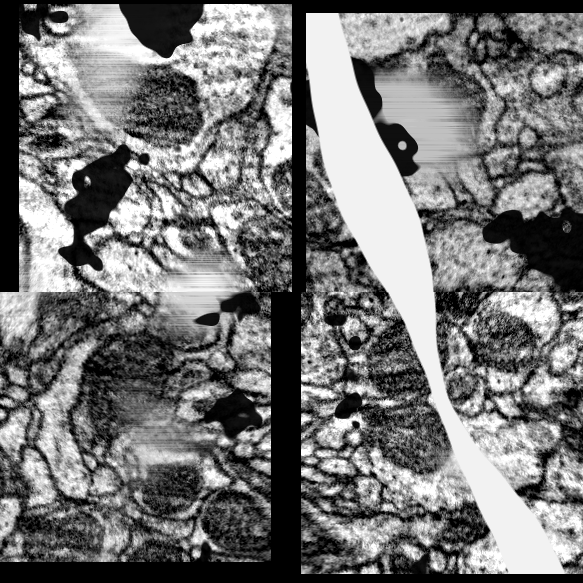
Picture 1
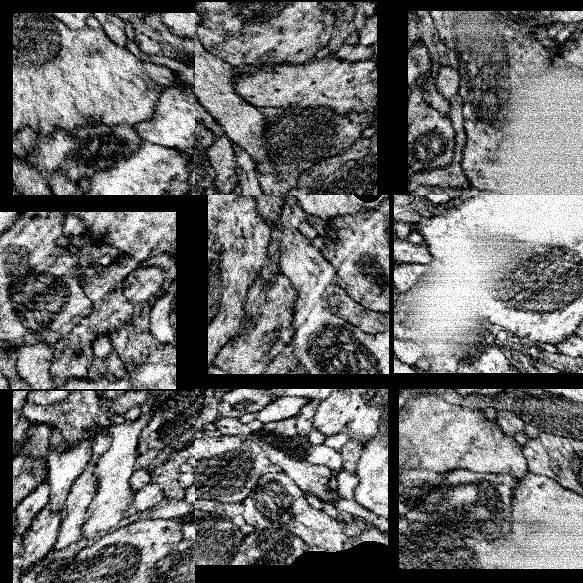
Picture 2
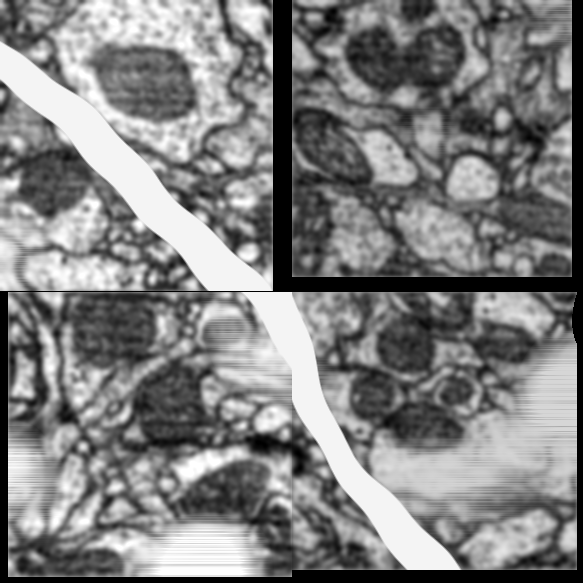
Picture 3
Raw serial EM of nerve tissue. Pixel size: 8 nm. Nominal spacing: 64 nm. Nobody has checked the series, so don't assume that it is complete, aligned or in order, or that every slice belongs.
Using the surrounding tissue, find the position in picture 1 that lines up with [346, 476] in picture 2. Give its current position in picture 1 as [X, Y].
[368, 481]

